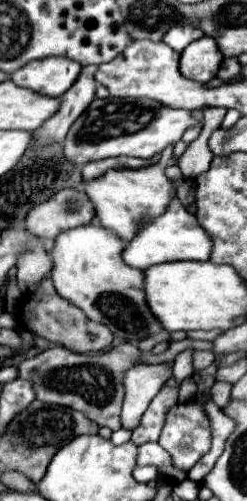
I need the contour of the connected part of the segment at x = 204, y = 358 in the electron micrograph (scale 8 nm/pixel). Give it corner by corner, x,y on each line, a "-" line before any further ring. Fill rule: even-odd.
194,352
194,370
202,370
206,366
210,366
214,362
214,354
212,352

